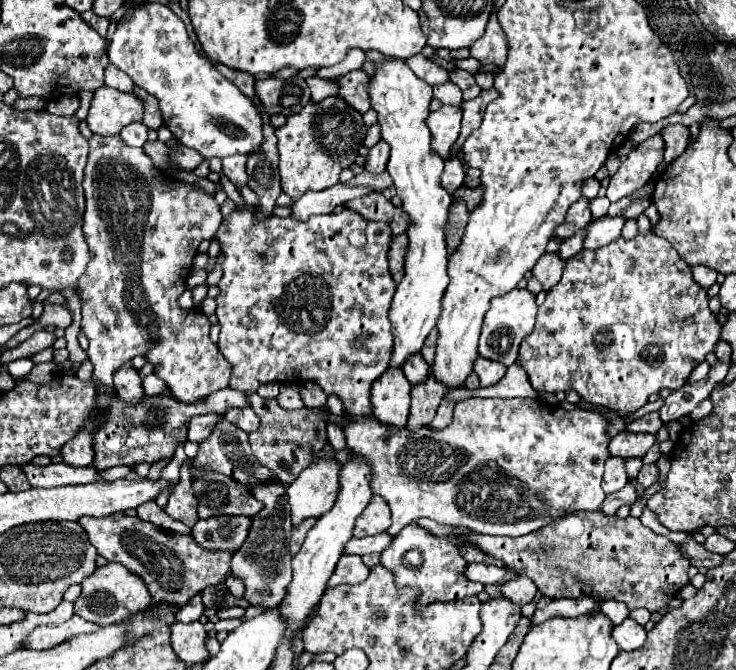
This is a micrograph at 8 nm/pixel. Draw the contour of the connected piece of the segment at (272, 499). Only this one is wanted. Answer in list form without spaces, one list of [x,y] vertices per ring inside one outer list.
[[[280,482],[262,484],[262,486],[250,488],[250,494],[264,504],[264,510],[252,518],[252,528],[246,542],[242,544],[242,550],[238,550],[232,558],[232,570],[234,570],[234,576],[246,584],[244,598],[252,606],[274,608],[282,602],[286,588],[292,580],[292,568],[290,568],[292,556],[288,550],[292,522],[290,522],[286,486]]]

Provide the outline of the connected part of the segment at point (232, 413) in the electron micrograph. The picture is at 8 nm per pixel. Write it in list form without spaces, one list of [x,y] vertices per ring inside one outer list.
[[[232,408],[226,412],[226,418],[230,422],[234,422],[236,426],[240,426],[244,432],[254,432],[258,430],[258,416],[252,412],[252,408]]]

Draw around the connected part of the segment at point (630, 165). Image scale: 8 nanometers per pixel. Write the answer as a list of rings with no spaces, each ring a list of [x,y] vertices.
[[[660,134],[644,140],[638,144],[636,150],[628,154],[628,158],[622,162],[618,172],[608,180],[608,200],[618,202],[618,198],[626,198],[634,194],[634,190],[640,190],[650,176],[656,172],[656,168],[664,160],[664,140]]]

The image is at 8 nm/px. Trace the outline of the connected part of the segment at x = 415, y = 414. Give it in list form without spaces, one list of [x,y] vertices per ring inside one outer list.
[[[432,376],[424,382],[412,388],[412,408],[408,416],[408,430],[418,430],[422,426],[428,426],[436,414],[438,404],[442,402],[444,392],[448,392],[446,386],[436,382]]]

